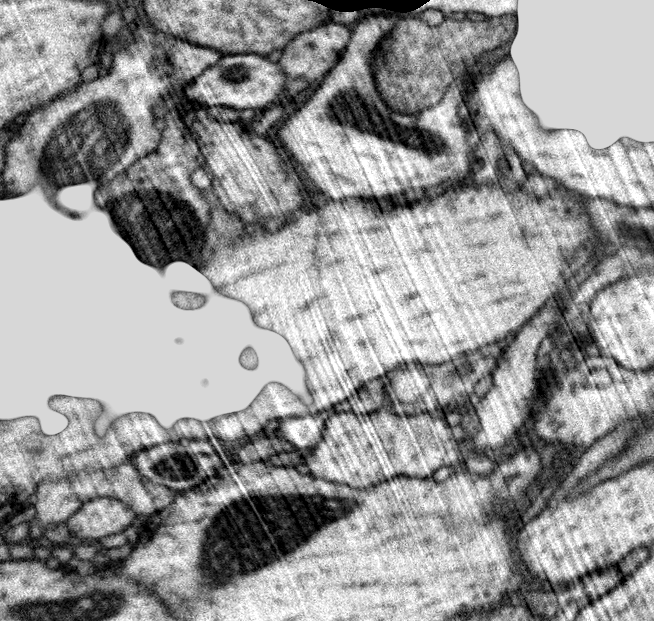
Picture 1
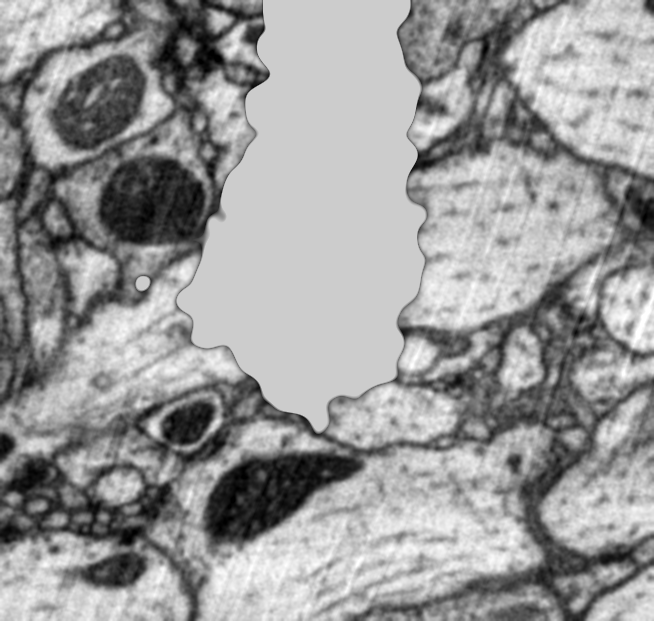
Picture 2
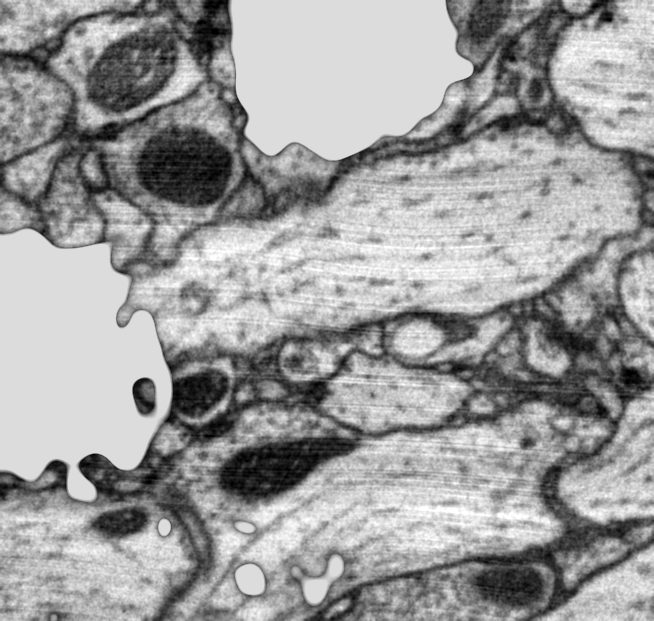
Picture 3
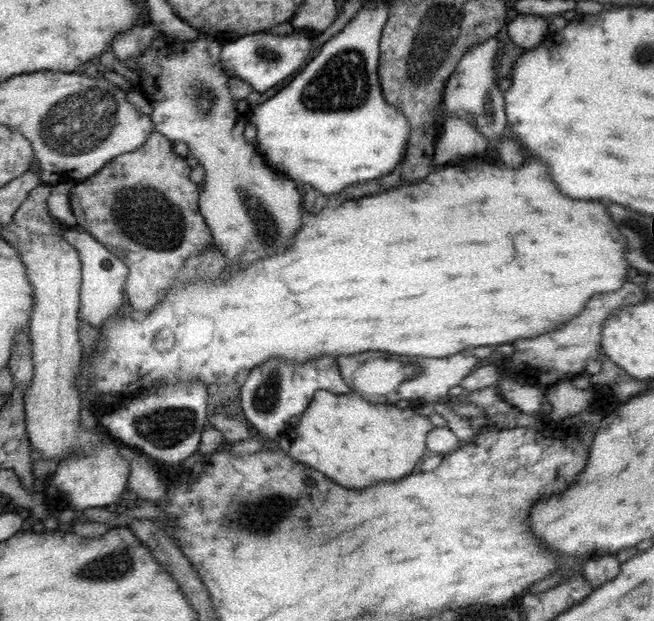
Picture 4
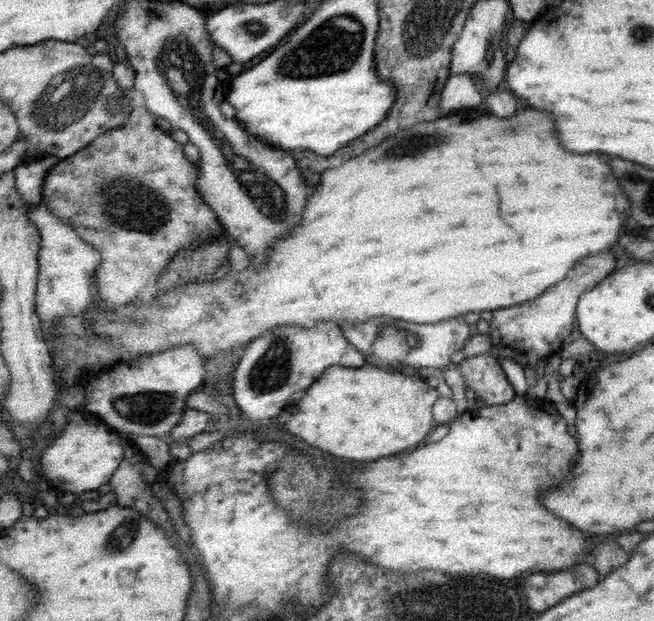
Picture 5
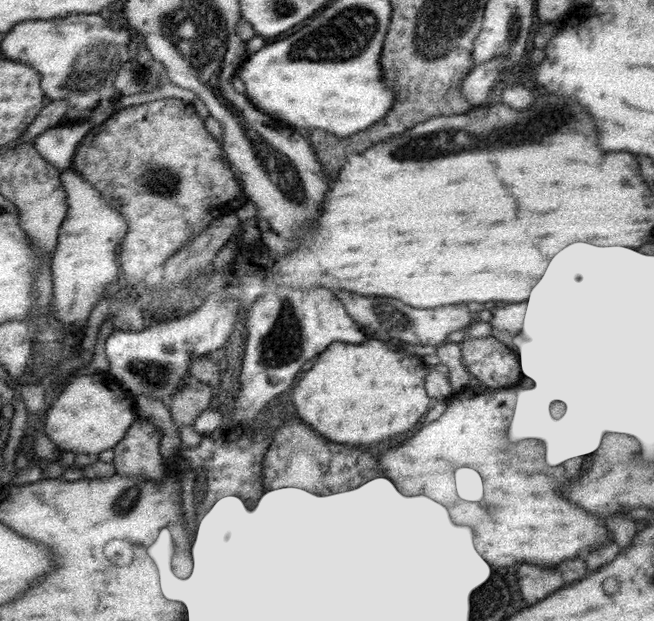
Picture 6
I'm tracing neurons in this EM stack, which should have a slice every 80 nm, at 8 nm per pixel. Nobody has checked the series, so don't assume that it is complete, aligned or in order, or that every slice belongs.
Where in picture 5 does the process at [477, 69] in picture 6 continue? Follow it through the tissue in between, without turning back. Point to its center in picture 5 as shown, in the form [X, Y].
[462, 91]

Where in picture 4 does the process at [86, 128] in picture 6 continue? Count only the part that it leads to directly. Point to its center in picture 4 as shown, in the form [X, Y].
[62, 212]

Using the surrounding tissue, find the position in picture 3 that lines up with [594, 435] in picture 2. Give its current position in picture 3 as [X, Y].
[611, 423]

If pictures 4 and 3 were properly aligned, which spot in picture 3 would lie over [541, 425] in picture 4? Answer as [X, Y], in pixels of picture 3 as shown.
[575, 397]

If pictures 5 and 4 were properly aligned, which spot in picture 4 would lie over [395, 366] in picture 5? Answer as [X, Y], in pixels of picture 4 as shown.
[382, 394]

